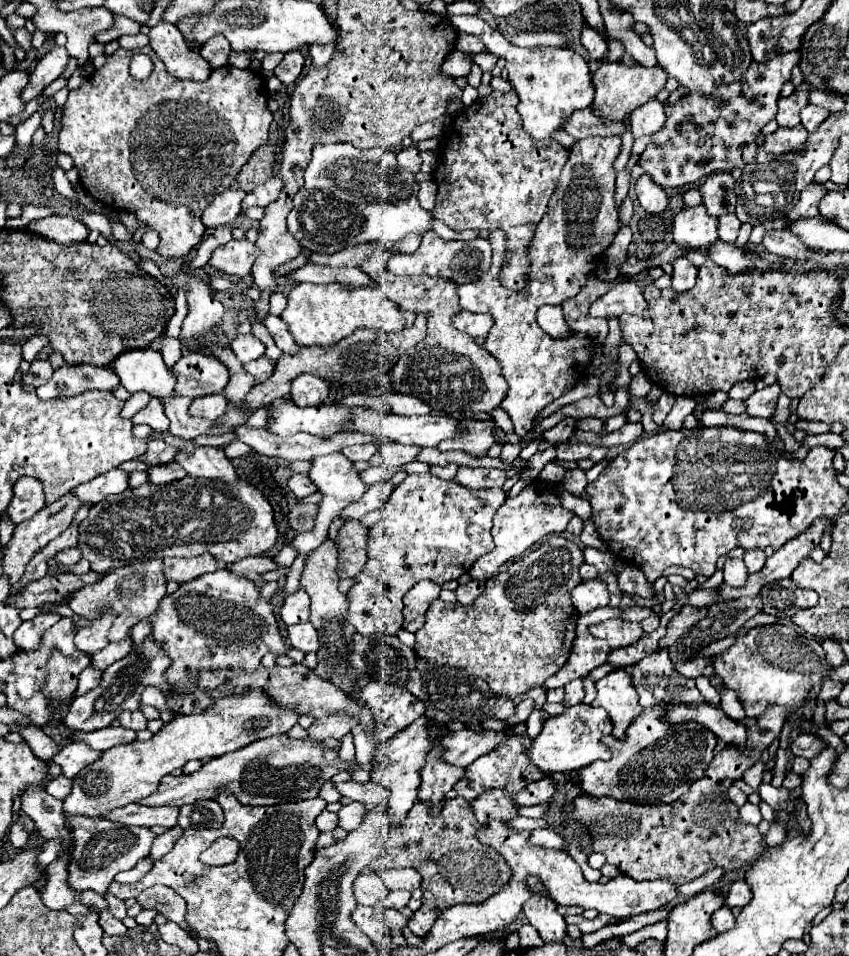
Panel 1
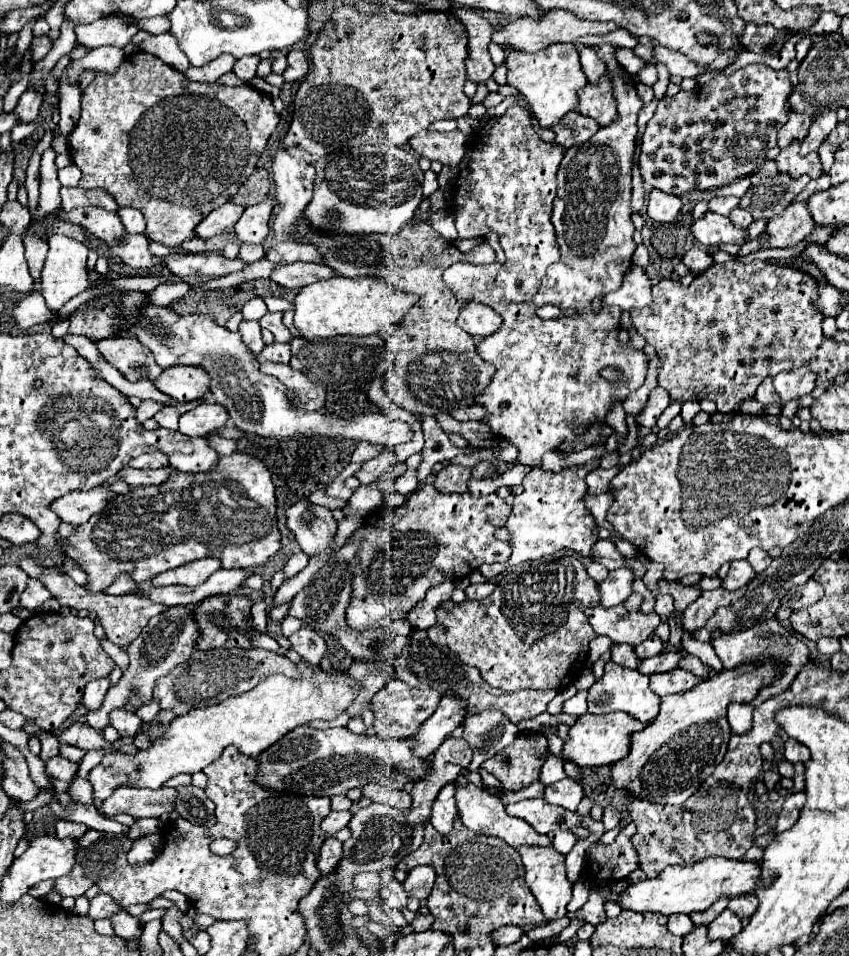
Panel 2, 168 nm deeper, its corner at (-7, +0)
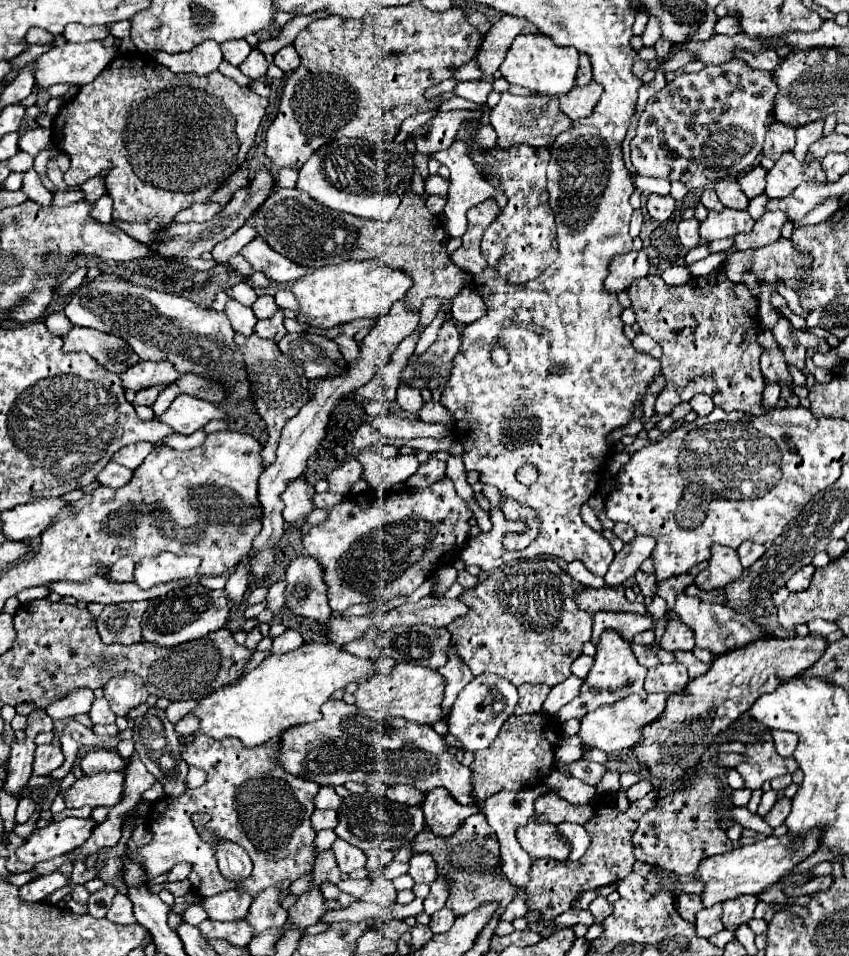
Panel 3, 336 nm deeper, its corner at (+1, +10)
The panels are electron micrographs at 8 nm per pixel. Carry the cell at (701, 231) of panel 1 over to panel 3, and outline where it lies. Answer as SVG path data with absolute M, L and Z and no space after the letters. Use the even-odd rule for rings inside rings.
M724 207L722 211L708 211L708 217L700 221L700 237L706 241L734 237L742 231L750 231L754 219L748 211L736 211Z

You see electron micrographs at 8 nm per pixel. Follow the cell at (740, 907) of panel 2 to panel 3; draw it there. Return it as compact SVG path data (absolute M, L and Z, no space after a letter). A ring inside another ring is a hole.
M742 895L742 897L726 901L724 903L724 915L722 915L724 927L734 931L738 925L748 923L752 919L756 903L758 903L758 899L754 895Z

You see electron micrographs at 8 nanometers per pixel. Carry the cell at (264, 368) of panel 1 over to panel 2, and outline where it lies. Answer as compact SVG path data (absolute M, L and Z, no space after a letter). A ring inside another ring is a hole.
M270 343L266 345L258 357L258 361L276 361L276 363L290 363L290 343Z

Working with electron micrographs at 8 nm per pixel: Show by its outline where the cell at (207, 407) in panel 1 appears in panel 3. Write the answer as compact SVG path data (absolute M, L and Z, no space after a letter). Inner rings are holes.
M178 395L168 411L162 417L156 417L158 421L170 425L176 433L190 435L198 429L202 429L208 421L222 420L230 417L230 413L218 409L214 403L192 397L192 395Z

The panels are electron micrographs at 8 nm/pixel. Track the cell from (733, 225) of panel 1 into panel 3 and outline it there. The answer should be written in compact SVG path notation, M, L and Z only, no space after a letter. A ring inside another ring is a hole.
M720 179L716 185L714 185L714 191L718 193L720 201L724 203L724 207L730 207L730 209L740 209L744 211L748 207L748 197L742 193L740 185L736 181L726 181L726 179Z

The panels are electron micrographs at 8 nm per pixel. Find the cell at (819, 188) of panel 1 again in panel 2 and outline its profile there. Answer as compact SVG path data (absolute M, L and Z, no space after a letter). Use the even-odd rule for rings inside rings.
M792 203L786 207L782 215L774 215L766 227L766 239L762 239L762 247L794 247L814 229L814 221L804 203Z

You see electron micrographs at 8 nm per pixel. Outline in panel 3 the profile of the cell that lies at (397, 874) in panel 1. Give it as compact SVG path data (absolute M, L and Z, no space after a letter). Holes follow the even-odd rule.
M416 853L408 863L410 863L408 875L414 879L414 883L432 885L436 881L436 865L428 853Z

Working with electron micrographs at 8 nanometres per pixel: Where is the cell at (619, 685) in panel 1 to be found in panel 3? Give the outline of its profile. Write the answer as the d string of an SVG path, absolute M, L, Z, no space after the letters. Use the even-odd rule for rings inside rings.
M604 631L598 643L598 651L594 655L594 667L588 673L588 677L584 679L582 687L580 687L580 695L574 697L570 703L566 703L558 713L556 719L560 723L568 721L568 719L582 719L586 713L594 711L600 705L610 705L622 697L628 695L640 695L646 697L646 691L642 687L644 677L646 677L646 667L638 665L636 657L630 651L630 643L626 639L622 639L618 633L614 631Z

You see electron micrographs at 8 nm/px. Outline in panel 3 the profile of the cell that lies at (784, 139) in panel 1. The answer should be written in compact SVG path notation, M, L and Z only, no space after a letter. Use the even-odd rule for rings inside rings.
M792 151L782 153L774 167L766 175L768 197L788 197L802 181L826 181L820 161L798 161Z

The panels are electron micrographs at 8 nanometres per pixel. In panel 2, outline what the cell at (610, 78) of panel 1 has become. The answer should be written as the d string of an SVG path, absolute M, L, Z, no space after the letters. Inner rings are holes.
M604 75L600 79L598 85L586 85L578 91L578 111L580 115L592 117L596 119L596 123L600 127L604 127L606 123L618 119L618 111L616 111L616 99L612 95L612 81Z

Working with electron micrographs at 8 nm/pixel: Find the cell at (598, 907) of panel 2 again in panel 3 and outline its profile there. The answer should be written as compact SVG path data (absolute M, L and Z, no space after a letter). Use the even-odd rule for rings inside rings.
M596 897L596 899L590 903L588 911L594 915L594 923L602 923L602 919L612 913L612 905L610 905L604 897Z

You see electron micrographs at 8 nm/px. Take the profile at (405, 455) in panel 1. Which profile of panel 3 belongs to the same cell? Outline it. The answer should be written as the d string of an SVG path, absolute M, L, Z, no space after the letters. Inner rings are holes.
M348 459L338 469L334 469L326 479L330 481L332 493L348 493L350 487L362 477L362 463L358 459Z

